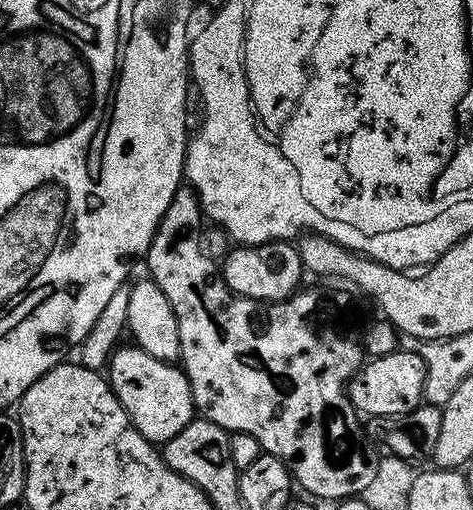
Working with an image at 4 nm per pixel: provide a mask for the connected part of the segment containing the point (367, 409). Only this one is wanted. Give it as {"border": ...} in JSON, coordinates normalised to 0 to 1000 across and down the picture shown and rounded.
{"border":[[[844,684],[818,700],[780,704],[765,718],[763,725],[738,745],[734,773],[738,784],[746,788],[746,800],[765,816],[848,814],[846,818],[863,818],[877,800],[892,796],[894,790],[899,773],[899,712],[890,706],[890,698],[882,694],[879,686],[873,684],[865,684],[865,688]]]}

